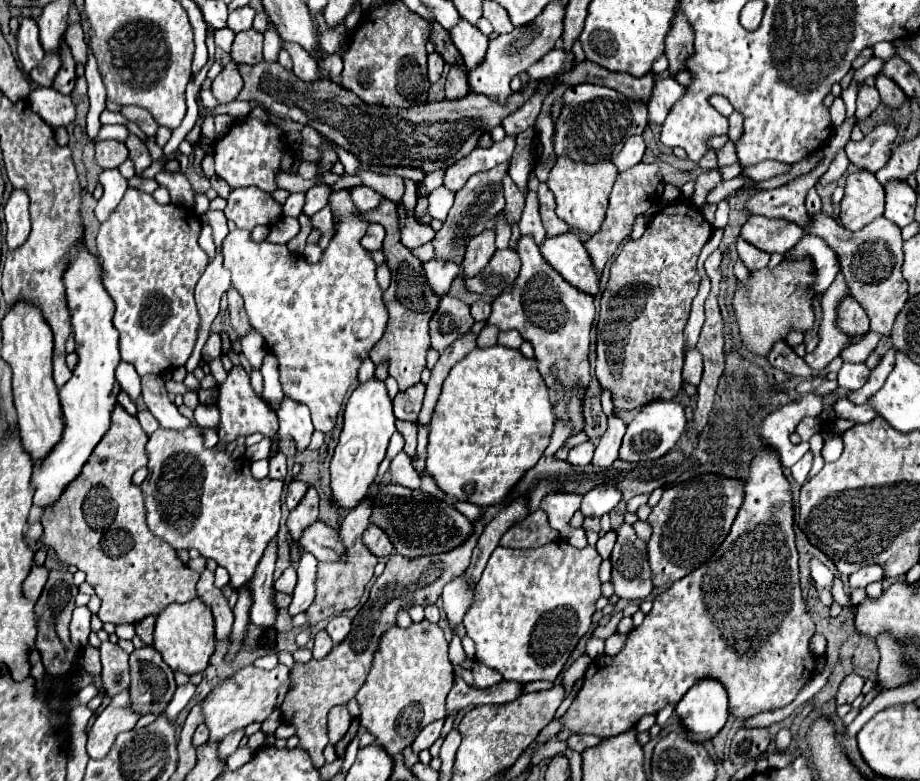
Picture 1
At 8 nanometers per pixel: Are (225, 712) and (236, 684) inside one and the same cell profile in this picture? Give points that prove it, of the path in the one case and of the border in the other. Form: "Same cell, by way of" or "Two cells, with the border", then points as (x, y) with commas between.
Same cell, by way of (227, 698)

